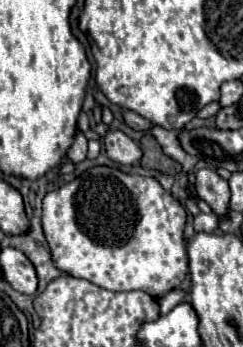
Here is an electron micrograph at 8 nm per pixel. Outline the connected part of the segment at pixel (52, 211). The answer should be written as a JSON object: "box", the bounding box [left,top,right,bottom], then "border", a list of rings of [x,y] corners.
{"box":[43,167,187,299],"border":[[[93,167],[79,175],[77,181],[47,193],[43,199],[43,231],[57,269],[109,291],[141,289],[155,299],[161,299],[171,289],[179,287],[187,275],[185,223],[185,207],[165,191],[157,179],[123,173],[113,167]]]}

